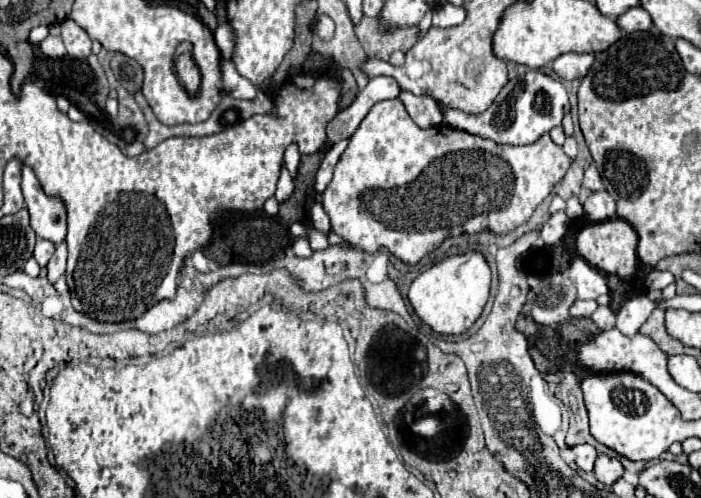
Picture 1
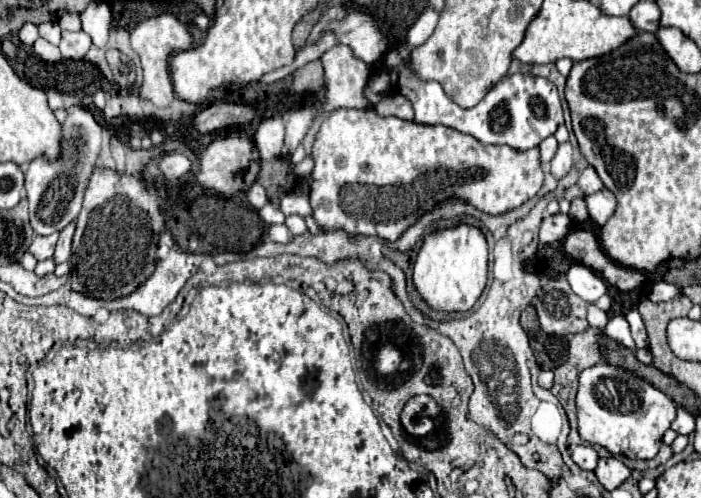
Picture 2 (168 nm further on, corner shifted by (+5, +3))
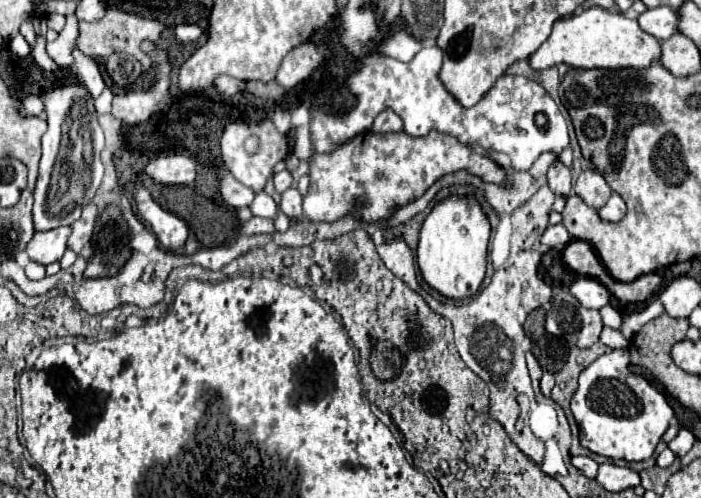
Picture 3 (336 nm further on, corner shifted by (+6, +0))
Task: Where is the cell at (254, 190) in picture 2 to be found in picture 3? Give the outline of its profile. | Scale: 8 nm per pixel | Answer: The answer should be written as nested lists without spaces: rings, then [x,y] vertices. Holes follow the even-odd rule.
[[[221,170],[221,180],[219,180],[219,190],[221,190],[221,196],[227,204],[231,204],[233,208],[243,208],[243,206],[251,206],[253,198],[255,198],[255,192],[237,182],[227,170]]]

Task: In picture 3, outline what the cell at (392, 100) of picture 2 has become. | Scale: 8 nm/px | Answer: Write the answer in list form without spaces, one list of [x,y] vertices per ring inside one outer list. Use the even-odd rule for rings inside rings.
[[[387,108],[377,114],[377,118],[373,122],[373,130],[375,132],[399,132],[399,130],[403,130],[403,120],[393,110]]]

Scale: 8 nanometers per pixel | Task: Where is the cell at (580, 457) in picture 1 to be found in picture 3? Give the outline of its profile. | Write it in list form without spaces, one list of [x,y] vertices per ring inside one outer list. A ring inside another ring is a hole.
[[[573,456],[571,458],[571,464],[575,468],[579,468],[589,478],[595,478],[597,476],[597,462],[593,458],[589,458],[589,456]]]

